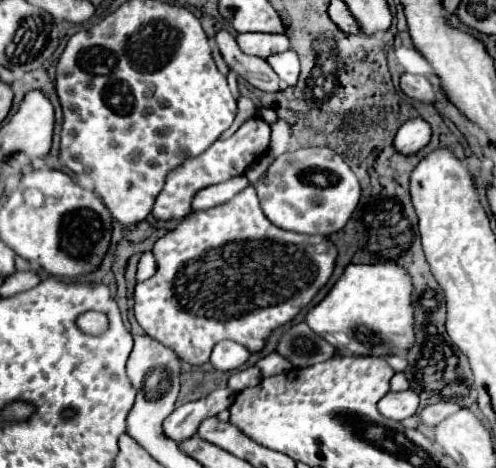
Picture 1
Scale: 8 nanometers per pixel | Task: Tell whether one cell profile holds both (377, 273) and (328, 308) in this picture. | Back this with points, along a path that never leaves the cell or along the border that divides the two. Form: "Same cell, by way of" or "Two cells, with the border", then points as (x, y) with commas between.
Same cell, by way of (354, 297)

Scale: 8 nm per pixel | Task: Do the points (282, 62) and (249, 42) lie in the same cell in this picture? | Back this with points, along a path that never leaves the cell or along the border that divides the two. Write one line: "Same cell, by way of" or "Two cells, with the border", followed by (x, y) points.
Two cells, with the border (267, 60), (271, 55), (282, 53), (283, 51), (289, 50), (290, 48)

